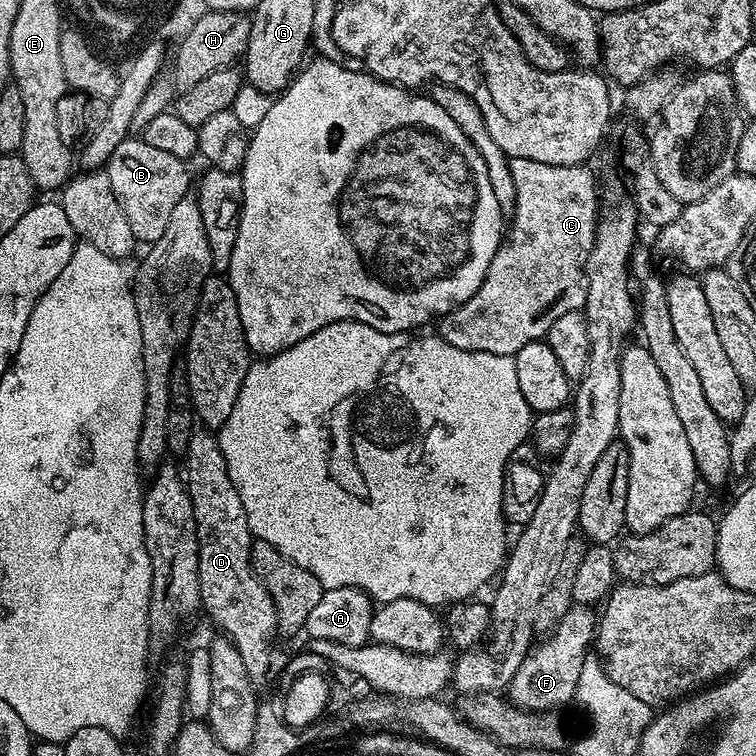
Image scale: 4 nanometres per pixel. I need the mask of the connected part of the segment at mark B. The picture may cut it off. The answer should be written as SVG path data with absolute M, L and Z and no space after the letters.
M143 138L123 140L118 150L108 156L106 171L114 190L114 198L118 198L118 206L122 206L126 222L130 222L130 234L134 234L141 245L150 246L162 238L174 206L178 206L178 202L189 195L188 172L184 168L187 168L185 161L155 146L146 146Z

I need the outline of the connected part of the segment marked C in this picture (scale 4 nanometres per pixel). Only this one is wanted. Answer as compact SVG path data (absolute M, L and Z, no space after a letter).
M530 158L512 160L511 165L516 209L510 213L510 223L499 250L494 254L494 262L490 262L490 270L482 286L474 290L474 296L438 321L438 335L458 350L515 357L522 346L544 340L550 326L554 326L555 320L562 318L562 314L579 312L586 302L586 262L596 241L598 223L595 174L584 164L550 166Z

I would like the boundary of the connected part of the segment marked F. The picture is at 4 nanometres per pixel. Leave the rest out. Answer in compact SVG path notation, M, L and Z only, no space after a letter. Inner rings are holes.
M573 606L558 622L558 626L547 633L544 640L526 654L518 674L510 681L506 696L517 708L529 712L548 712L563 704L573 703L576 690L580 686L582 666L590 659L590 649L596 638L598 616L591 607ZM589 648L589 652L588 652Z

